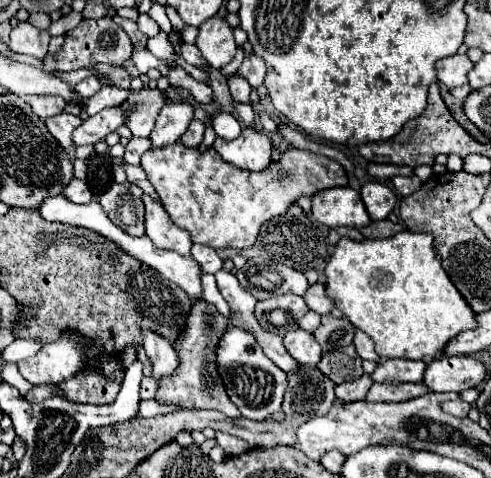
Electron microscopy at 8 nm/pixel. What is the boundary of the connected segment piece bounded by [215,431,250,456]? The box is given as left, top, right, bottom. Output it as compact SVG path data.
M216 432L217 443L224 449L227 456L237 456L250 449L247 442L223 432Z

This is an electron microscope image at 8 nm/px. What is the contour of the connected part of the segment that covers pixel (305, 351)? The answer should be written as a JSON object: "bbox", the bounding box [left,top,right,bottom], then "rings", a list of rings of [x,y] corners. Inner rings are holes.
{"bbox":[283,328,321,366],"rings":[[[297,328],[289,334],[285,334],[283,338],[283,344],[287,348],[287,352],[299,362],[299,364],[305,364],[305,366],[317,366],[319,360],[321,360],[321,346],[315,342],[313,334]]]}

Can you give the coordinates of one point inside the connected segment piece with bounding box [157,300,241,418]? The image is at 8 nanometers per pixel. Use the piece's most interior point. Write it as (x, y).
(195, 384)

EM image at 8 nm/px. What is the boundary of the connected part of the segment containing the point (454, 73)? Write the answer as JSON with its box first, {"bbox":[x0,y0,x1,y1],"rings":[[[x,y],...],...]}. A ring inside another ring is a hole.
{"bbox":[435,54,473,88],"rings":[[[455,54],[449,58],[441,58],[435,68],[437,68],[437,80],[447,88],[455,88],[467,84],[467,74],[473,68],[473,62],[467,56]]]}

